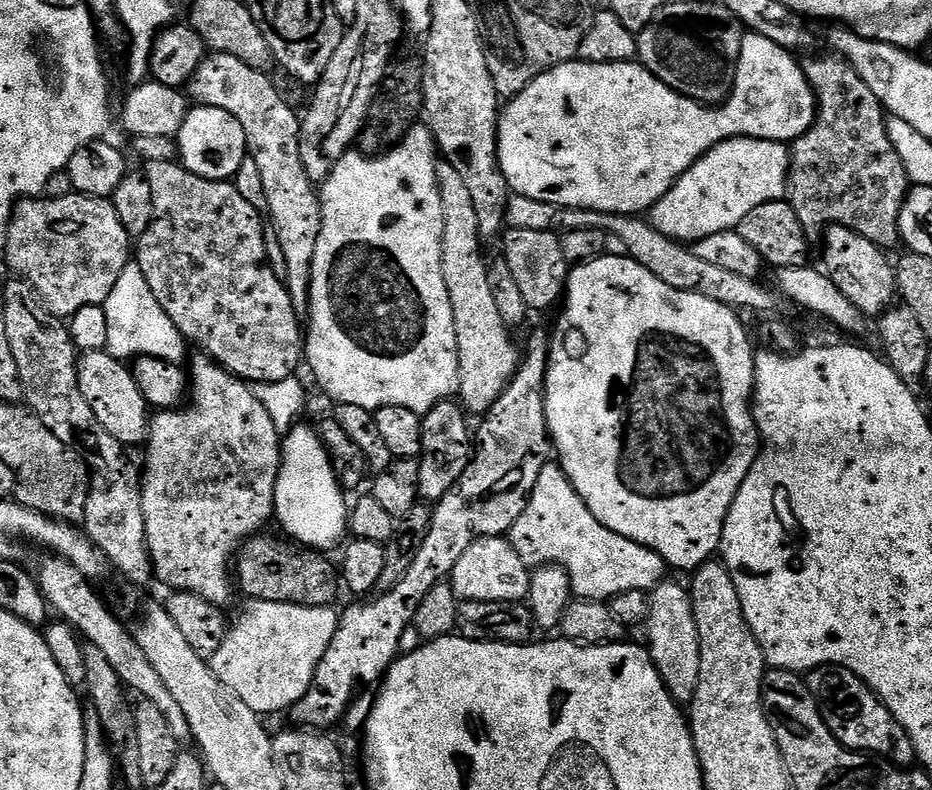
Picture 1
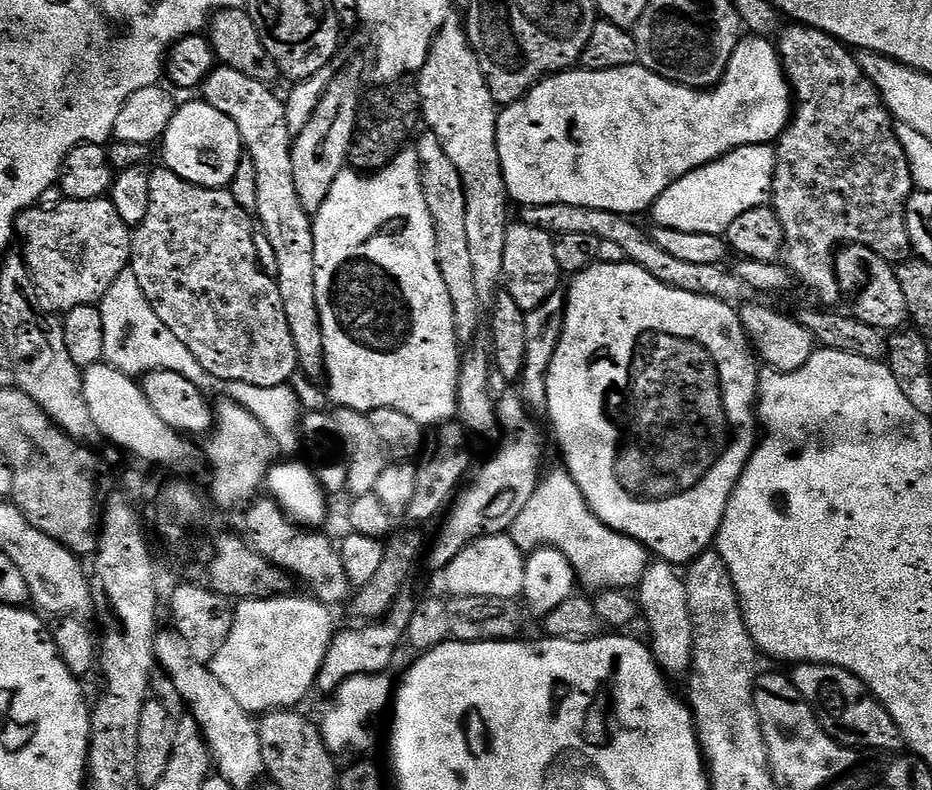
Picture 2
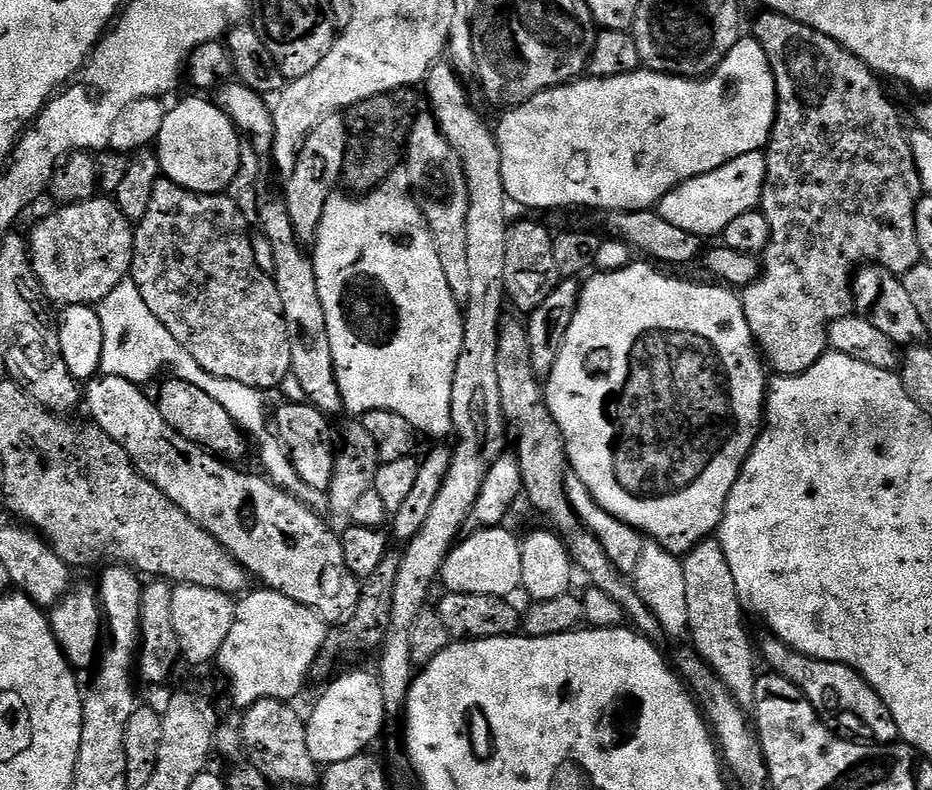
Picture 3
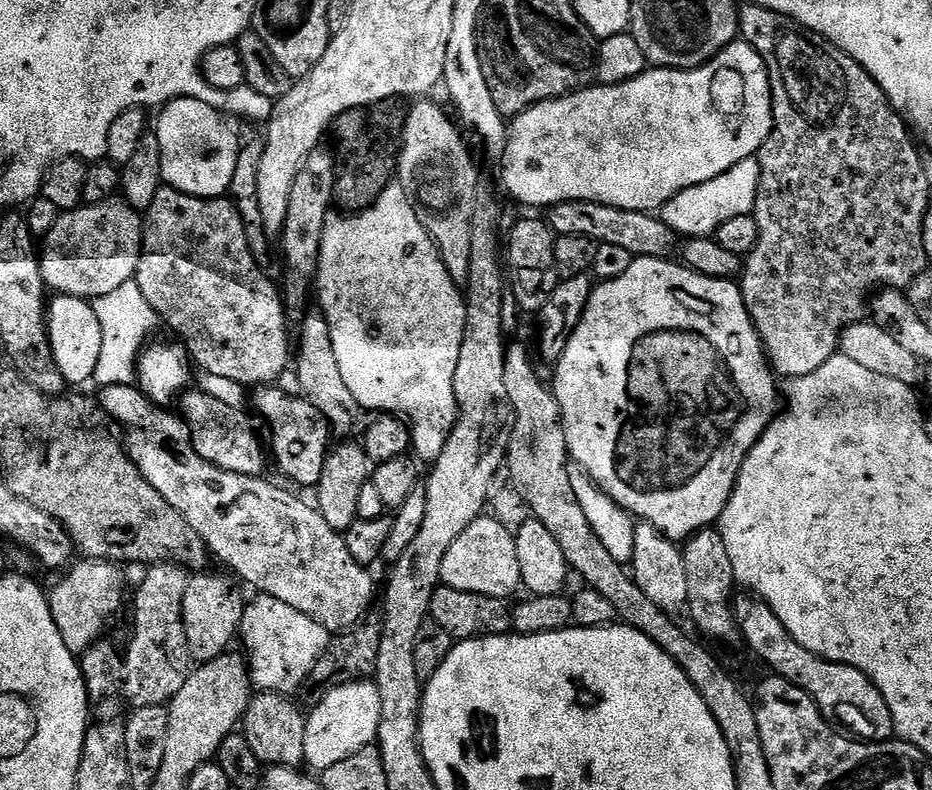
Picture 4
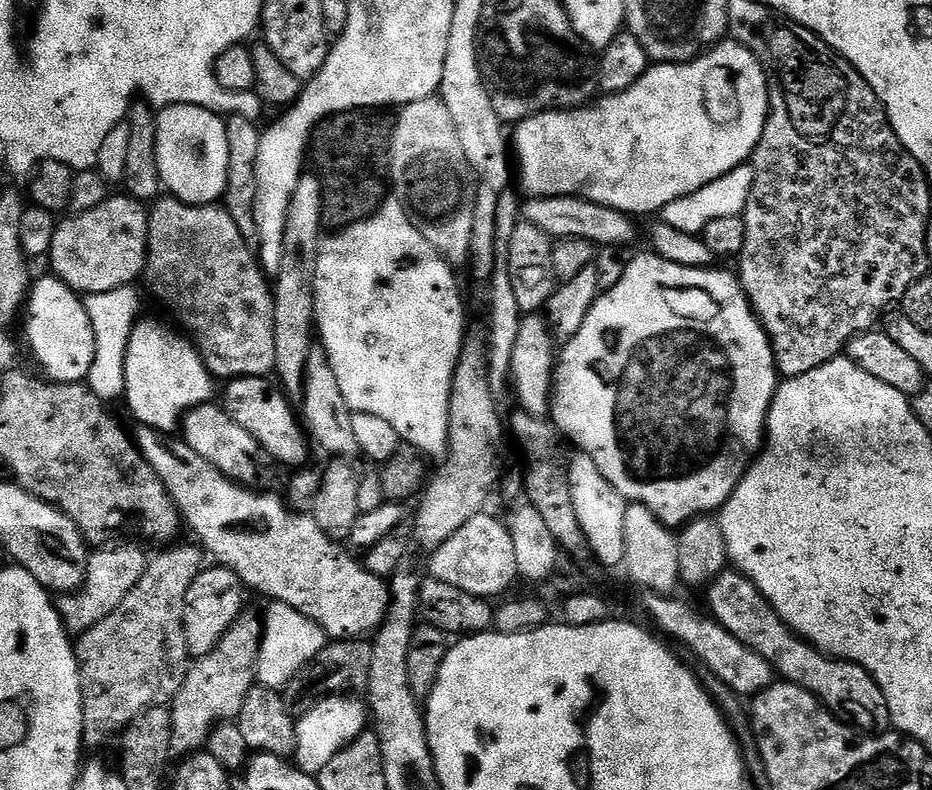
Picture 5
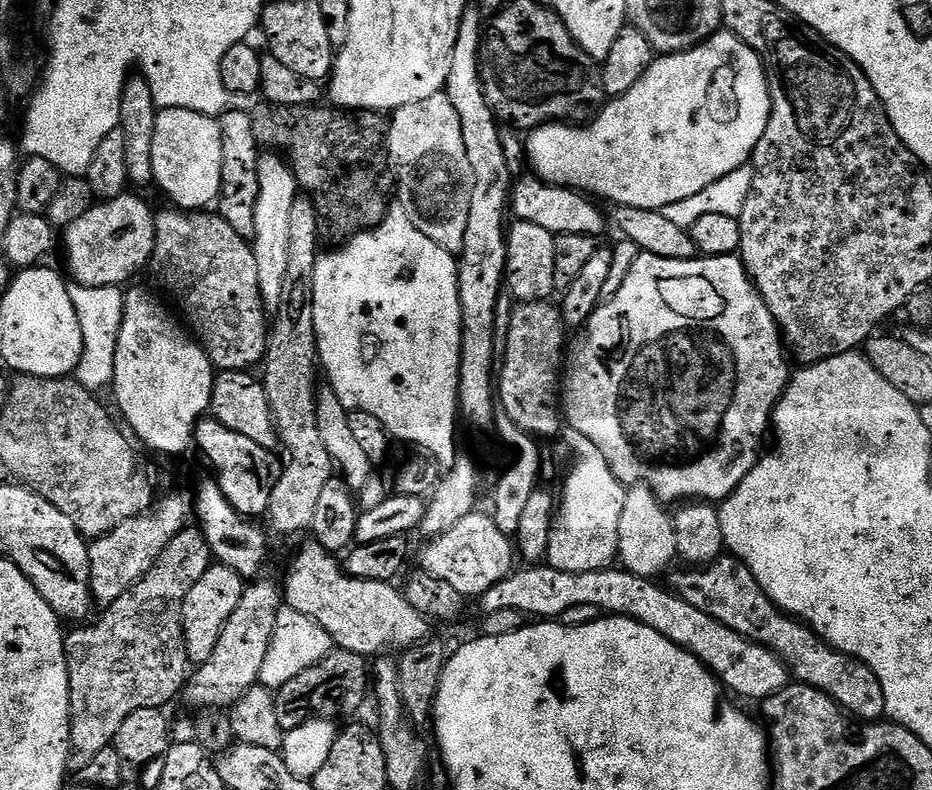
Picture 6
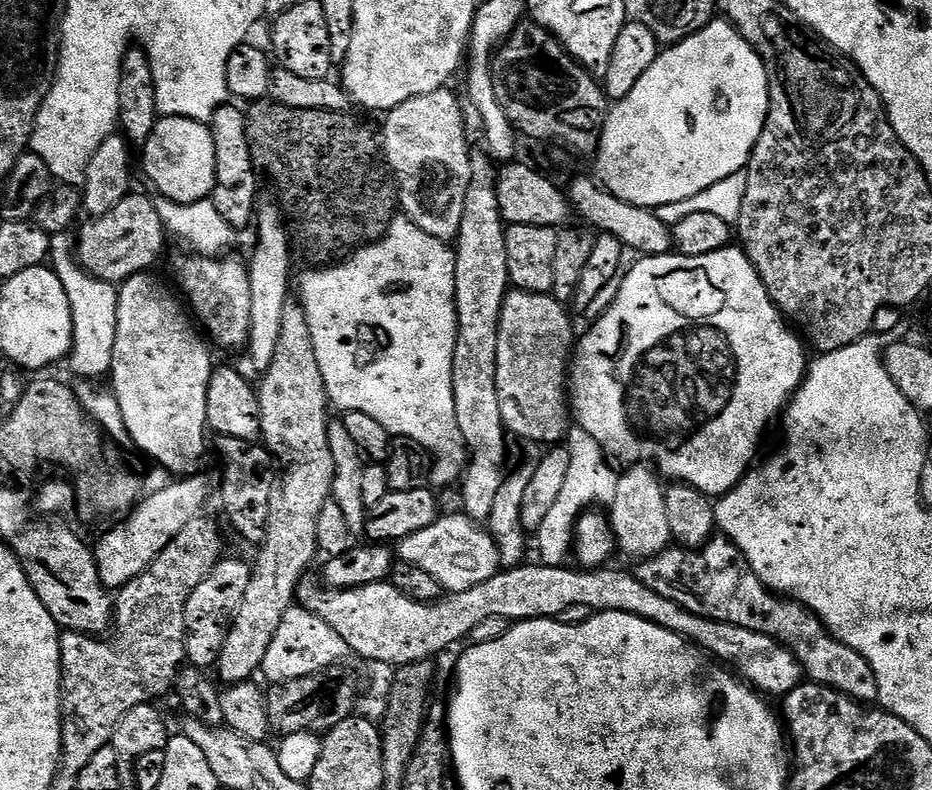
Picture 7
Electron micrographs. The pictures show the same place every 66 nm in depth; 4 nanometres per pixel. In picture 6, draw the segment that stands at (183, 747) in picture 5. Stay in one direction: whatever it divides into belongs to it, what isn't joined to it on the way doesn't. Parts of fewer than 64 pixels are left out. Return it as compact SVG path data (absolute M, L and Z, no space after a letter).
M257 579L245 587L234 614L230 614L226 626L222 626L222 635L218 637L218 646L214 646L214 654L210 654L210 658L206 658L206 662L191 673L190 682L184 686L182 700L193 704L193 709L231 709L242 694L246 694L246 690L260 684L262 662L266 662L266 650L270 650L270 638L274 638L274 622L278 622L282 607L281 585L264 579Z

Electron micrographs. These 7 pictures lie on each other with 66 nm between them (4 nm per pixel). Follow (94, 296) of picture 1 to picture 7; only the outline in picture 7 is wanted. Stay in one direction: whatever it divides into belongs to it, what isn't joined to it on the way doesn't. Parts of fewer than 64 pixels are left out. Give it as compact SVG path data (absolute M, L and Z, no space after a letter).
M129 194L110 210L110 214L102 214L87 222L89 224L78 232L76 255L90 275L110 284L119 285L132 276L147 273L164 252L166 226L162 218L158 218L156 201L151 195Z

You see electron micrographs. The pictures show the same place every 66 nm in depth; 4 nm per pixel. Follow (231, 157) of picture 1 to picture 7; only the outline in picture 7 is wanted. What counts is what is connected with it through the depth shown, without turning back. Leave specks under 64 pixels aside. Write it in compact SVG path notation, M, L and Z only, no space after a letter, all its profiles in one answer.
M160 116L142 152L144 172L159 195L179 204L193 204L211 197L216 185L216 159L212 130L205 121Z

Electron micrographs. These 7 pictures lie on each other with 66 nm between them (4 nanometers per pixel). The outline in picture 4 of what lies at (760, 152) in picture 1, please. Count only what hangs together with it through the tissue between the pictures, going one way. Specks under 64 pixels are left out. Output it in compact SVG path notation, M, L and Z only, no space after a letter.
M759 159L743 160L738 162L738 166L730 166L726 174L718 174L718 178L710 178L710 182L690 186L690 190L682 190L682 194L678 194L659 209L658 215L677 237L712 236L722 226L722 222L730 222L730 218L752 214L759 181Z

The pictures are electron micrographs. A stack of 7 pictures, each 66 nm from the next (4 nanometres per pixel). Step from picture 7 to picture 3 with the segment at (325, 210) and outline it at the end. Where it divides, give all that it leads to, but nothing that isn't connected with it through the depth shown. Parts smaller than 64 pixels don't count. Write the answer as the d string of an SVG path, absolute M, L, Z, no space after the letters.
M399 88L393 92L387 92L386 94L378 94L374 98L366 98L362 102L358 102L354 107L347 109L346 123L348 126L348 145L346 146L346 154L344 155L344 174L342 177L343 183L348 183L347 191L352 194L367 194L373 192L375 188L380 187L385 180L389 179L397 171L396 167L401 167L402 161L406 156L406 149L408 146L408 135L411 134L412 128L415 126L418 119L418 111L416 112L416 96L415 91L412 88Z

